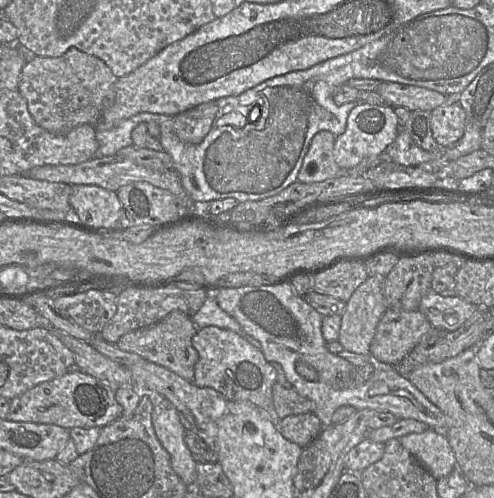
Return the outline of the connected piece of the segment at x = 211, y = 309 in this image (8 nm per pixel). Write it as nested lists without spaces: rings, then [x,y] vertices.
[[[213,294],[207,295],[201,308],[191,319],[198,329],[207,326],[217,326],[219,328],[228,329],[242,336],[253,346],[260,349],[260,343],[248,335],[232,316],[220,308]]]

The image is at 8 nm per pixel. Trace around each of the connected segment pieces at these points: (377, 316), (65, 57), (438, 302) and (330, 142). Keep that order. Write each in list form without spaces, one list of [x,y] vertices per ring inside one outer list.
[[[369,276],[347,301],[337,340],[345,350],[370,356],[371,341],[387,310],[383,282],[383,277]]]
[[[70,48],[60,57],[31,55],[22,69],[18,90],[27,101],[29,112],[37,125],[50,133],[64,134],[77,126],[97,123],[115,100],[117,80],[104,61],[76,48]]]
[[[430,289],[422,297],[418,310],[433,328],[452,332],[459,329],[478,307],[457,296],[443,297]]]
[[[323,130],[315,134],[304,157],[296,182],[322,182],[342,173],[333,157],[335,140],[336,136],[330,131]]]

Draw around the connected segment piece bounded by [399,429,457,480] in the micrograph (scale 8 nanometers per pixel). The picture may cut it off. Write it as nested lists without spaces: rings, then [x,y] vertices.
[[[427,429],[407,434],[399,440],[437,480],[457,468],[455,454],[442,431]]]

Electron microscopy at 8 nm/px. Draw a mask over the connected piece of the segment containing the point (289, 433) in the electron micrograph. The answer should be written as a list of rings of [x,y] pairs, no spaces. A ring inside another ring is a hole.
[[[314,412],[289,415],[279,423],[280,433],[302,448],[310,444],[322,429],[322,423]]]

